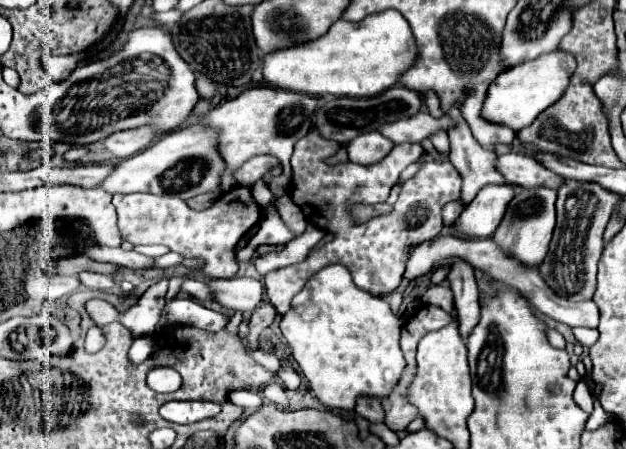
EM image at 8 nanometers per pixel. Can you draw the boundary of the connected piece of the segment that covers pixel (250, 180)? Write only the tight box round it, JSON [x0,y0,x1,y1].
[235,155,279,185]

